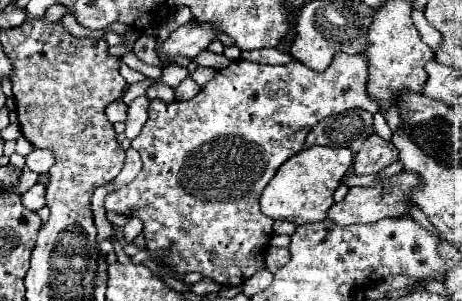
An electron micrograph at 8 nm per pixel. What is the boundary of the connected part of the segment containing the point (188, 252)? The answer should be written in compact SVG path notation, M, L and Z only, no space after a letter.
M339 53L337 57L333 57L333 63L325 69L325 71L313 71L301 63L289 63L289 65L281 65L281 67L273 67L273 65L259 65L253 61L231 61L229 67L219 69L217 75L205 85L201 87L199 95L195 95L189 101L173 101L173 103L163 103L163 101L151 101L149 105L149 117L141 129L141 133L133 139L133 149L139 151L141 159L143 159L143 169L139 171L139 175L125 187L121 187L119 191L113 191L107 195L105 199L105 207L107 211L117 211L123 213L127 217L139 217L143 221L143 235L145 235L145 243L149 251L169 251L169 259L167 265L171 265L171 269L179 275L185 275L189 271L197 271L203 277L211 277L213 281L221 283L221 285L241 285L245 279L249 279L261 265L263 265L263 257L271 233L273 233L273 219L269 219L261 209L259 209L259 199L263 189L267 187L267 183L271 181L271 177L277 173L277 169L297 151L303 149L305 137L307 133L313 129L313 125L317 125L321 119L343 113L347 109L367 109L371 113L375 113L379 109L377 103L373 103L367 93L367 59L363 55L347 55L347 53Z

